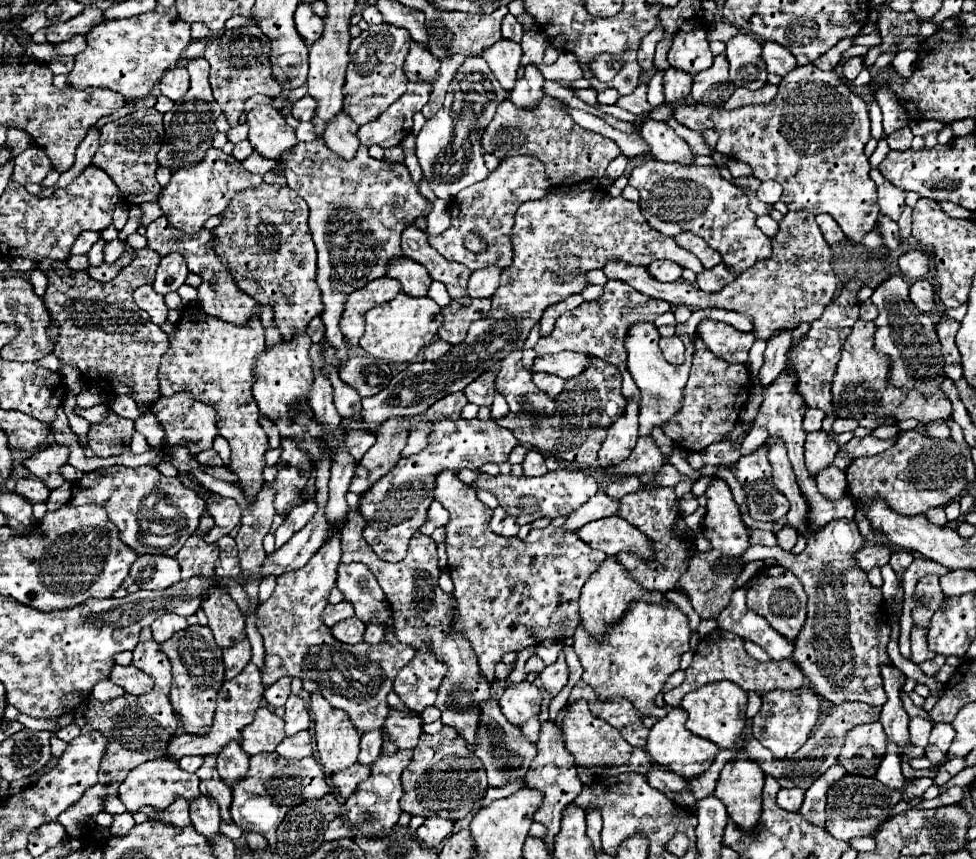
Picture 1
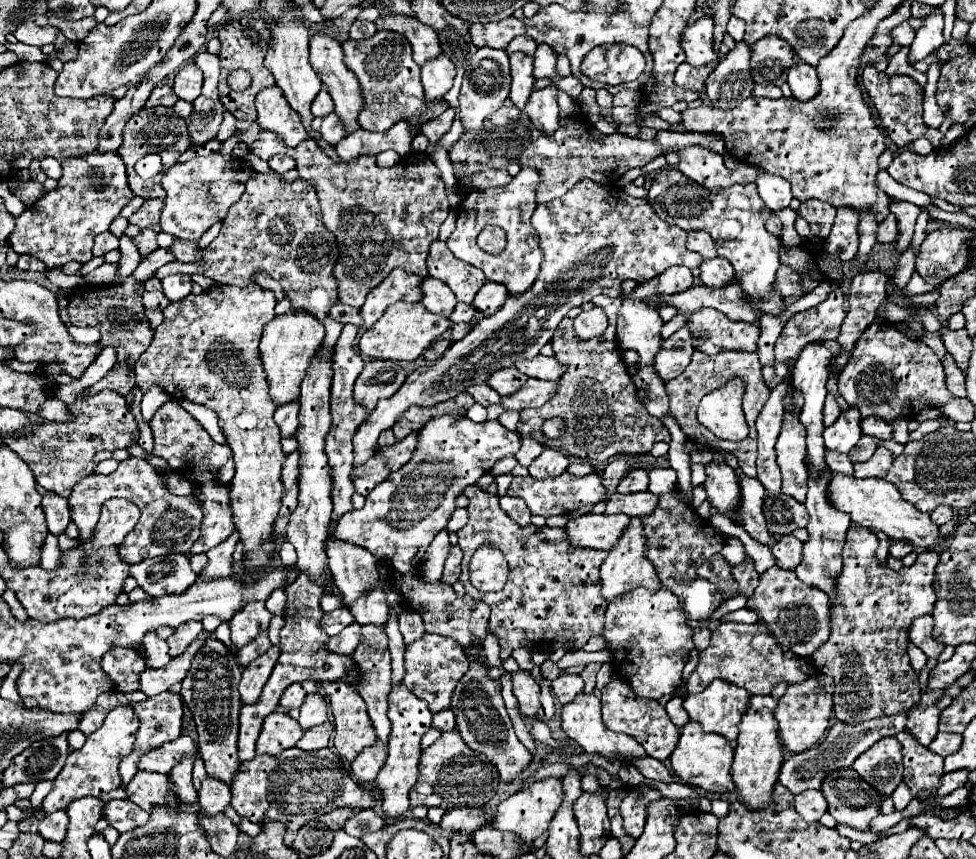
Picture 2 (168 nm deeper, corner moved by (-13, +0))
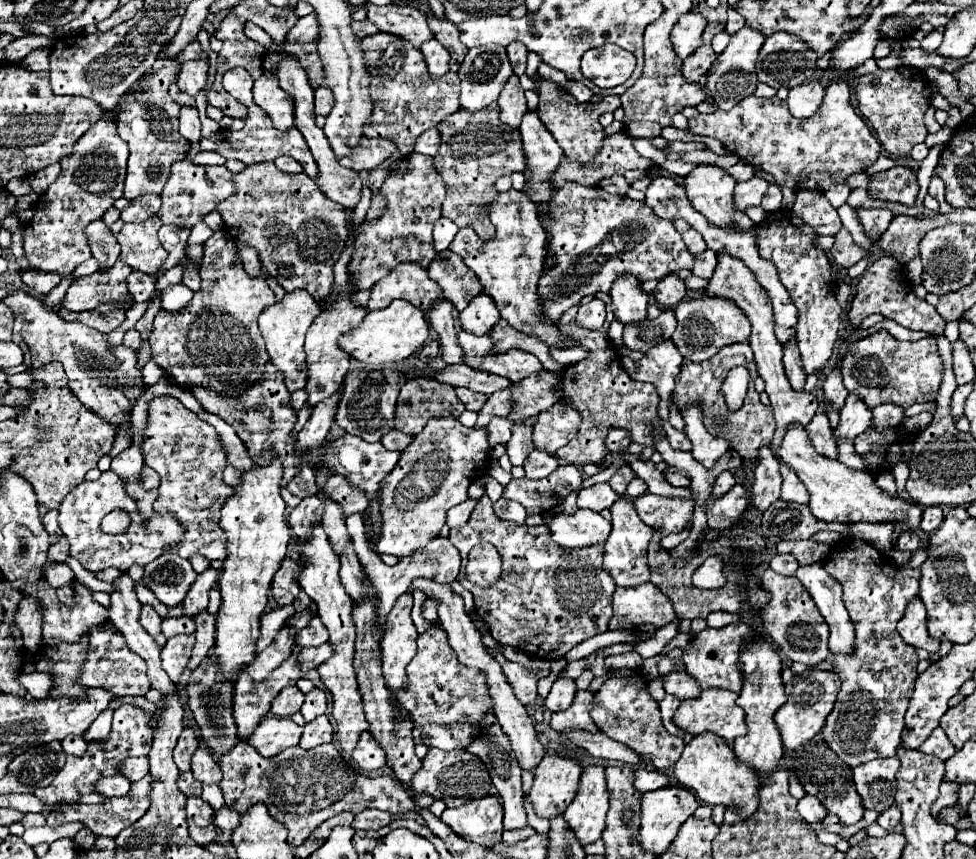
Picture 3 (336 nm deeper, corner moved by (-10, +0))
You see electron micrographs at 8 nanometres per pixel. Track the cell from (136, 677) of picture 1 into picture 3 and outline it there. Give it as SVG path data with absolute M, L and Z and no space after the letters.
M202 611L194 617L194 621L196 621L196 645L192 649L188 669L196 669L216 641L216 637L214 637L216 635L216 615Z

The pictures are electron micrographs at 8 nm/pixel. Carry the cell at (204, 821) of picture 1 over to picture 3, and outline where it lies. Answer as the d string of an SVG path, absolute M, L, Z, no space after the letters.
M198 749L194 753L192 773L200 783L206 783L206 785L220 785L220 781L222 781L222 771L220 771L218 763L214 763L210 751L206 751L206 749Z

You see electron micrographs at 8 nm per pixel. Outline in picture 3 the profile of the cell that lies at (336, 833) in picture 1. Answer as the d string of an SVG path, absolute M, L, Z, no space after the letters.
M366 809L366 811L362 811L362 813L358 813L356 817L354 817L354 821L352 821L352 827L356 829L356 831L368 831L368 829L372 829L372 831L376 831L376 829L382 829L384 825L388 825L390 823L390 813L386 813L386 811L378 811L378 809Z

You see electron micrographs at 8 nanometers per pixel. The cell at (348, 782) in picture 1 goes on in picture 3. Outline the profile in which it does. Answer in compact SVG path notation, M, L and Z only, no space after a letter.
M370 731L362 733L356 749L352 751L352 759L358 765L358 769L364 771L364 773L378 771L386 765L386 753L378 745L378 741L374 739L374 735Z

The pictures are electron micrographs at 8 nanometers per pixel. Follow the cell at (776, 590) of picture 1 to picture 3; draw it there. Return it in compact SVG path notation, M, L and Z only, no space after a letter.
M766 569L762 575L762 589L772 595L770 601L762 607L762 627L772 643L776 643L790 661L800 661L804 665L822 663L830 653L826 621L822 621L818 607L802 583L796 577L778 575L772 569Z

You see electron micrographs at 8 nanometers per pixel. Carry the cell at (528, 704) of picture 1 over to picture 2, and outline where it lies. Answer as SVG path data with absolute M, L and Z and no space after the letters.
M529 671L513 673L513 693L519 701L519 711L525 717L535 717L539 709L539 683Z

